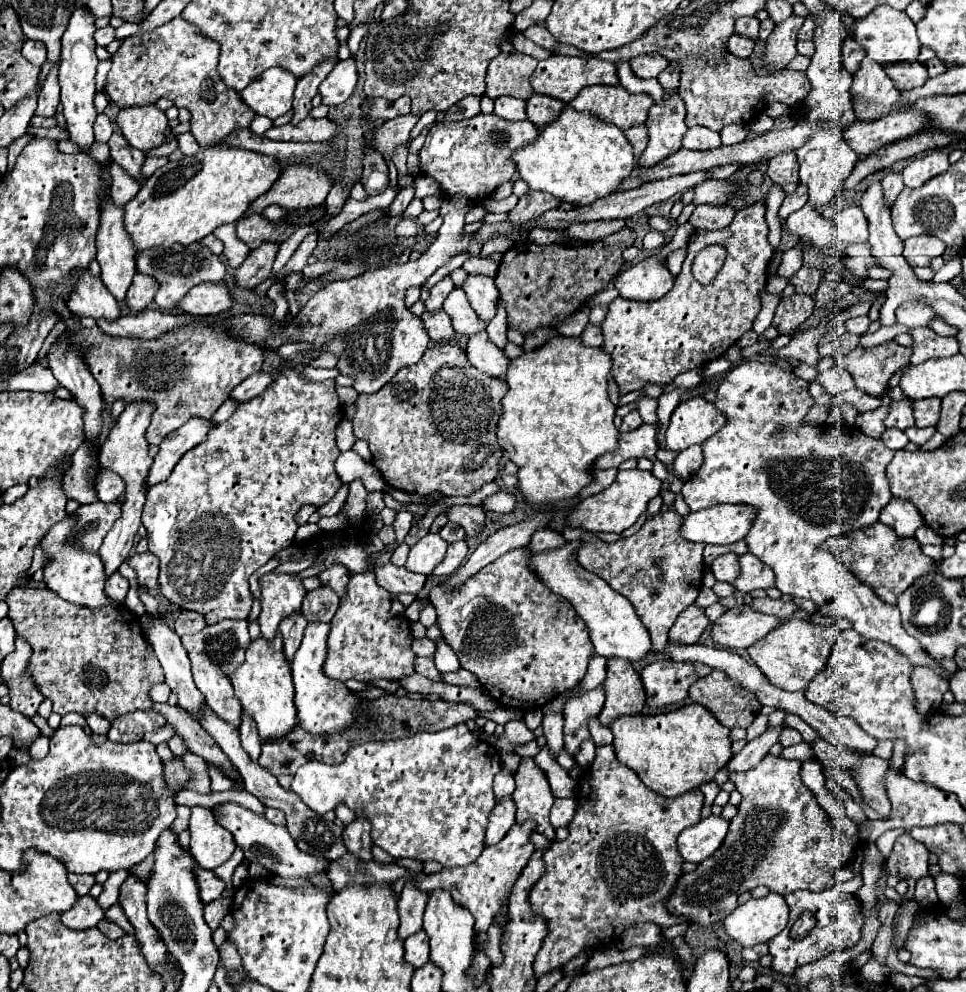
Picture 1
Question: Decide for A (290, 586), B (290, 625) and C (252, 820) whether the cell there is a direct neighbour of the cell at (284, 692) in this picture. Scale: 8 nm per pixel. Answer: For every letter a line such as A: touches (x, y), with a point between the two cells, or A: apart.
A: touches (267, 638)
B: touches (283, 645)
C: apart

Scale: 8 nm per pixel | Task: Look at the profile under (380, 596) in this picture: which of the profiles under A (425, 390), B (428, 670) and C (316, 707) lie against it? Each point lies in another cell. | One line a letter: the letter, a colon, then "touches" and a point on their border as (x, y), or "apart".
A: apart
B: touches (413, 664)
C: touches (325, 658)

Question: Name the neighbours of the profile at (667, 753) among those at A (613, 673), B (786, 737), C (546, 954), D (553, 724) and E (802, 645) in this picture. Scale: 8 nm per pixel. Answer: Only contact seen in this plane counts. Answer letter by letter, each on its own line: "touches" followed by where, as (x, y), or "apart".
A: touches (623, 715)
B: apart
C: touches (642, 780)
D: apart
E: apart

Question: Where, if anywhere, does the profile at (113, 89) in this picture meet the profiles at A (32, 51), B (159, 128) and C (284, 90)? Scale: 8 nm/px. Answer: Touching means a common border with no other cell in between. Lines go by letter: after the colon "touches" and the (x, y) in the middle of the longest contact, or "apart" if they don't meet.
A: apart
B: touches (137, 105)
C: touches (246, 103)

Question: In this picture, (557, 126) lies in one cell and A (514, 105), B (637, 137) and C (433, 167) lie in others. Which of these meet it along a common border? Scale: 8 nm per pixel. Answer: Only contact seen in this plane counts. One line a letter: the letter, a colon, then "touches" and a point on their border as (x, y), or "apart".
A: apart
B: touches (630, 145)
C: touches (519, 148)

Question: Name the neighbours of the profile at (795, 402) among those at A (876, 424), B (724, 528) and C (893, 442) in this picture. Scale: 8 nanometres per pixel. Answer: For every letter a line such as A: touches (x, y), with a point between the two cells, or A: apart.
A: touches (866, 434)
B: touches (733, 503)
C: touches (886, 445)

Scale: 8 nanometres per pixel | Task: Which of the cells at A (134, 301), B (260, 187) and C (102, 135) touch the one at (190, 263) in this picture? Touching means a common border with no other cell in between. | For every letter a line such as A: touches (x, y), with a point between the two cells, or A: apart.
A: touches (152, 278)
B: touches (169, 246)
C: apart

